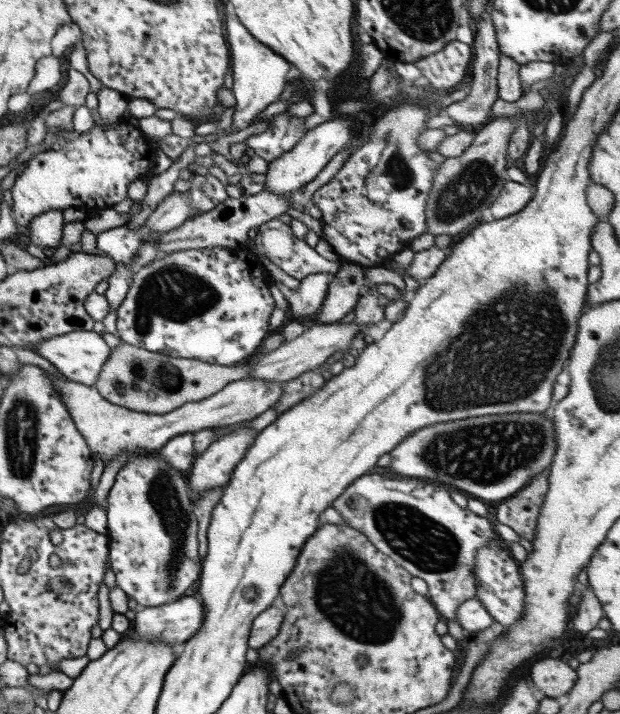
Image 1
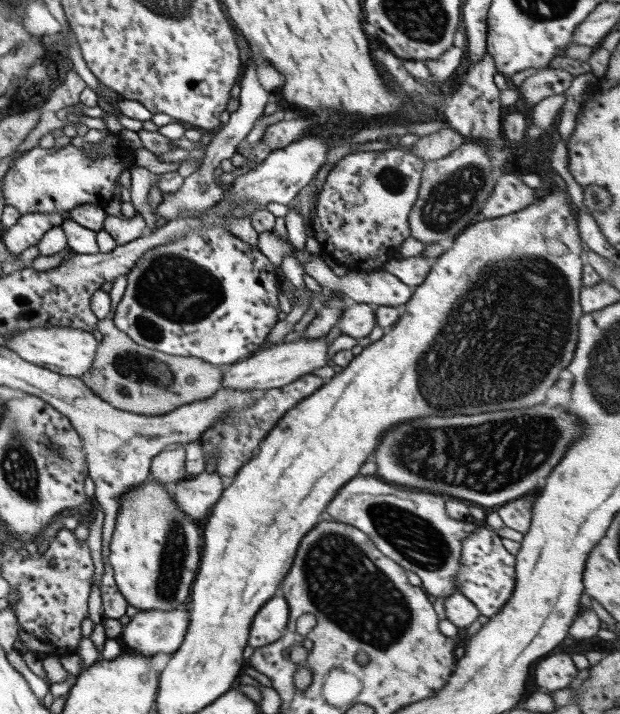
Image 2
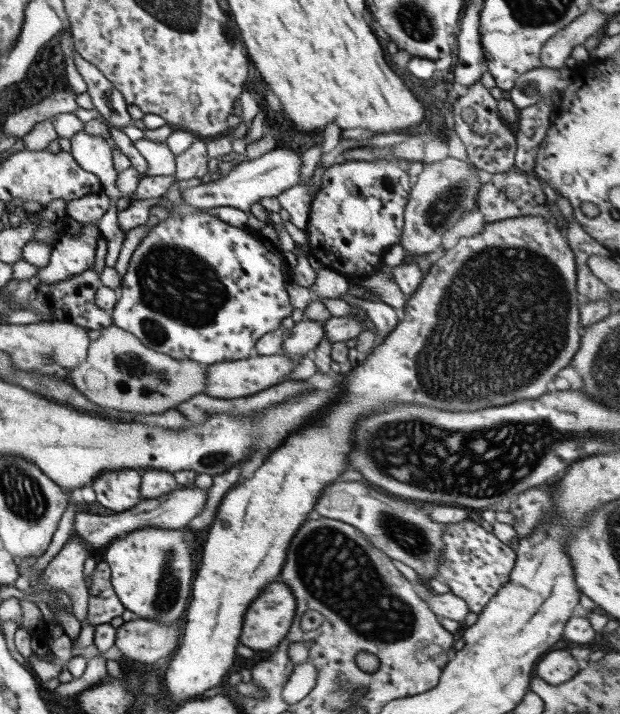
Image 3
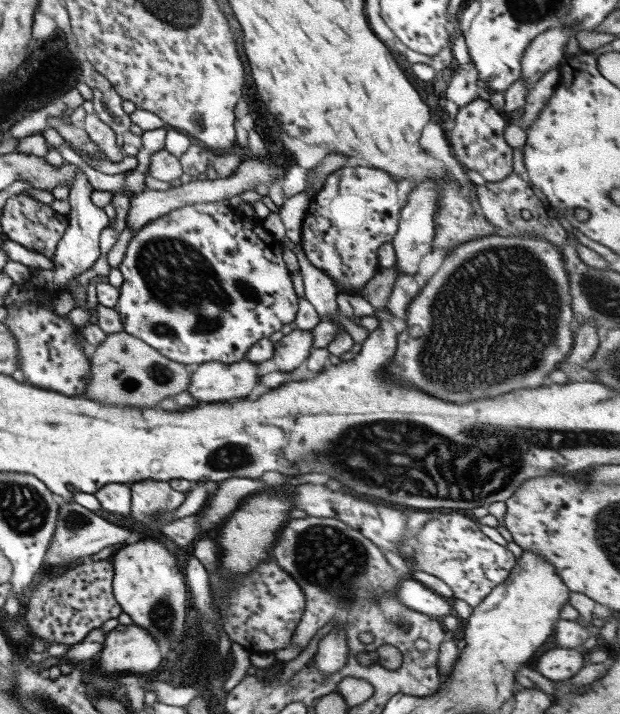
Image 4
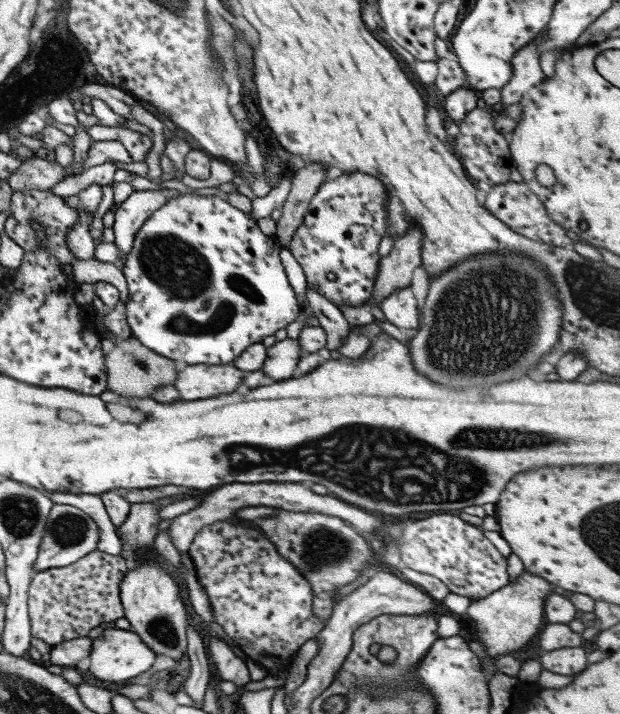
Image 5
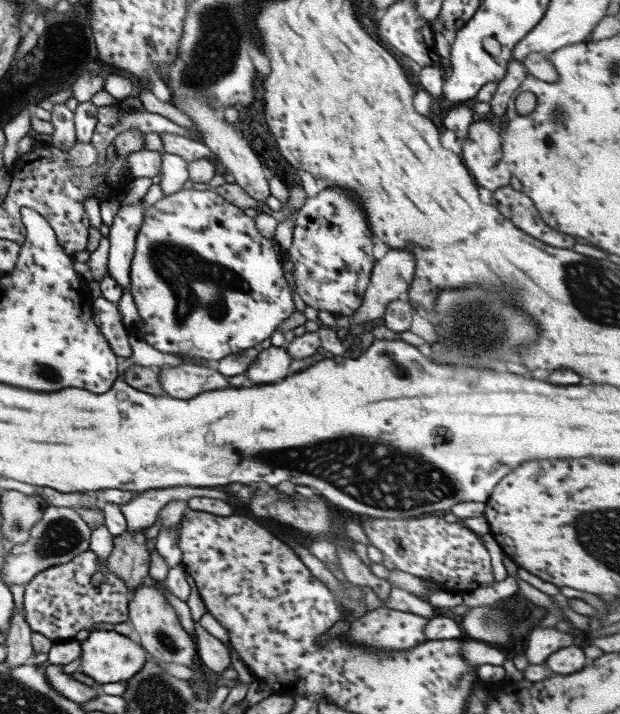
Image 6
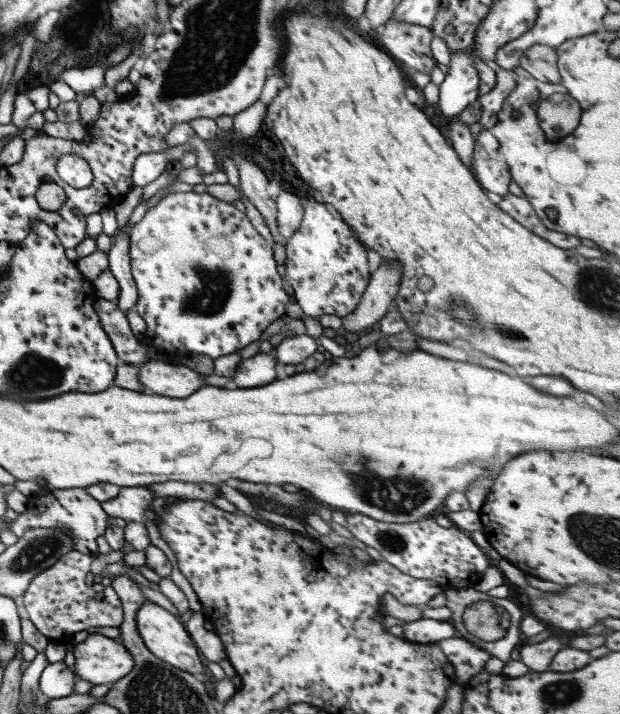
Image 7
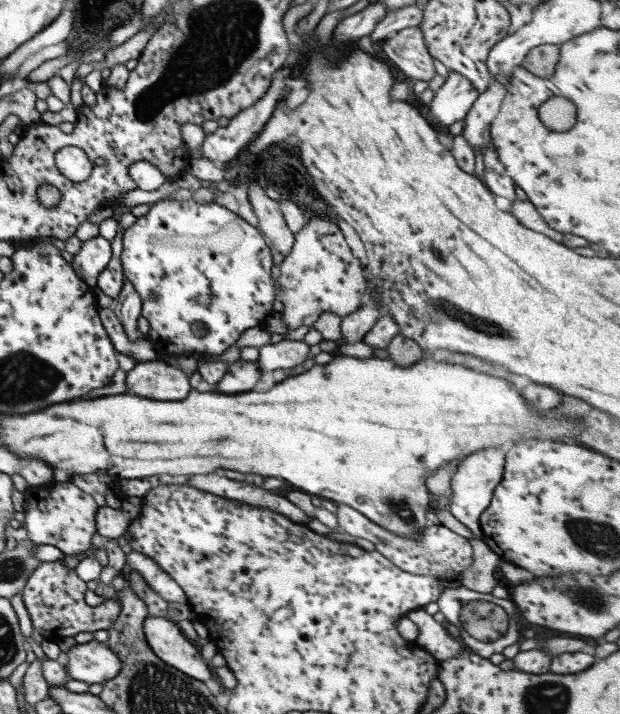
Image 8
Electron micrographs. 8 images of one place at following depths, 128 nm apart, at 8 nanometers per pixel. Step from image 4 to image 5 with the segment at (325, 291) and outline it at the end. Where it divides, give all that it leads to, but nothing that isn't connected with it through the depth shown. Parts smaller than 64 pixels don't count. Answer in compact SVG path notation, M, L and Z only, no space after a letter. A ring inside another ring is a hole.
M309 284L305 286L305 297L314 317L318 320L319 326L326 334L324 347L329 351L337 350L351 331L347 320L343 318L341 311L335 304L331 304L327 298L317 294L317 290L313 290Z

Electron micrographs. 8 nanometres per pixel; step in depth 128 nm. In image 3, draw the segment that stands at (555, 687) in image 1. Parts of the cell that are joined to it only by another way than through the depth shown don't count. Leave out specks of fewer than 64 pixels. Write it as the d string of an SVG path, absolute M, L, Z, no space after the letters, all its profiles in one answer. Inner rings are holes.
M555 650L555 652L545 654L535 666L537 677L551 685L561 684L569 680L580 670L581 666L577 666L575 658L565 650Z

